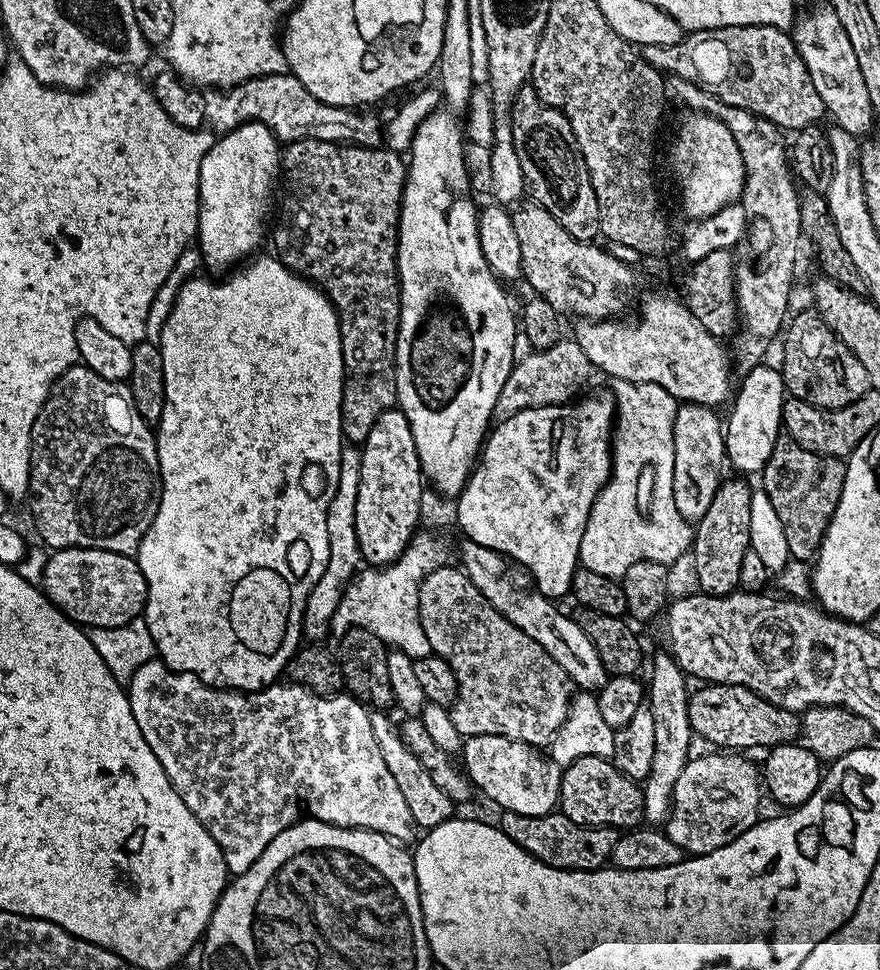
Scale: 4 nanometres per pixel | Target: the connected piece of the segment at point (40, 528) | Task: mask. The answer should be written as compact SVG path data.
M83 366L67 368L61 376L57 376L53 380L52 389L48 391L46 402L32 427L32 453L30 454L27 495L32 496L32 520L36 523L36 532L49 544L49 549L97 548L98 550L110 550L114 554L135 557L138 546L142 542L150 522L154 522L154 514L158 510L160 467L158 466L158 450L153 429L150 427L149 421L143 420L136 407L133 406L132 394L128 390L127 383L119 380L107 380L94 374L94 370Z

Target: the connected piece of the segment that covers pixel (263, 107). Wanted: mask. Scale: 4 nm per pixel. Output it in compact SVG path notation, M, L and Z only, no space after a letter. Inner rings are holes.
M165 70L152 82L153 95L172 121L183 128L200 130L208 127L223 134L238 125L261 123L281 143L298 140L351 143L357 147L377 148L384 140L384 124L368 110L334 107L310 94L306 86L289 72L256 76L232 89L200 89L186 85L175 73Z

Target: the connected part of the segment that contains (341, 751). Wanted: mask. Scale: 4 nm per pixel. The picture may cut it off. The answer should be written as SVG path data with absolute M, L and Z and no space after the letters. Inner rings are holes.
M159 658L147 660L132 675L132 679L127 681L126 691L134 714L134 722L138 722L138 730L142 730L142 738L146 738L146 742L150 746L150 750L154 750L158 762L162 762L162 770L167 774L169 782L182 798L182 802L186 802L186 806L196 815L198 822L202 822L202 826L206 826L206 830L214 838L214 842L218 842L228 871L233 877L238 877L246 870L250 870L250 866L259 858L262 850L266 850L268 843L305 814L311 819L321 820L339 828L365 828L371 832L380 832L383 836L389 836L391 840L397 842L408 842L412 835L414 835L413 837L417 835L418 829L416 823L410 818L410 809L406 807L406 802L398 790L398 785L394 782L394 777L390 775L390 770L386 770L382 750L378 750L378 741L374 739L374 730L370 726L369 709L351 694L316 696L302 685L291 682L277 682L271 684L269 688L261 688L258 692L237 692L230 688L211 688L209 684L202 682L194 674L173 672Z

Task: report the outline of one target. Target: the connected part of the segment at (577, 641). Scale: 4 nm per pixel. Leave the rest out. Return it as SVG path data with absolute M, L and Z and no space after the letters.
M464 542L460 548L460 556L464 559L463 571L471 579L471 584L476 586L484 598L507 621L518 626L527 637L538 642L550 658L565 670L568 679L581 691L597 692L608 681L608 671L602 664L601 656L590 638L586 637L585 631L578 626L576 620L558 612L555 604L549 597L541 595L538 590L526 590L516 586L513 580L502 574L508 570L507 559L488 547L478 546L471 542Z

